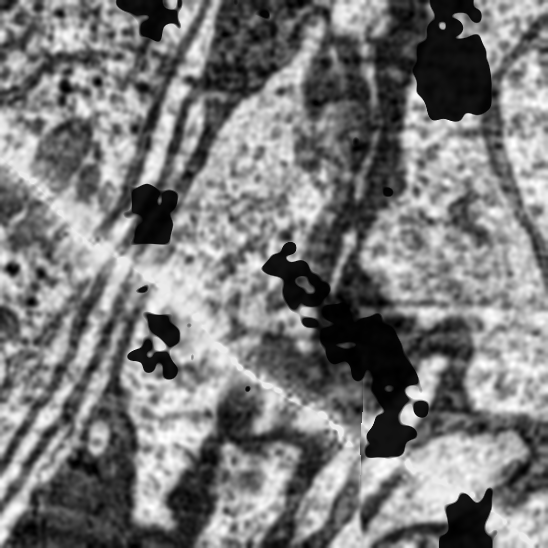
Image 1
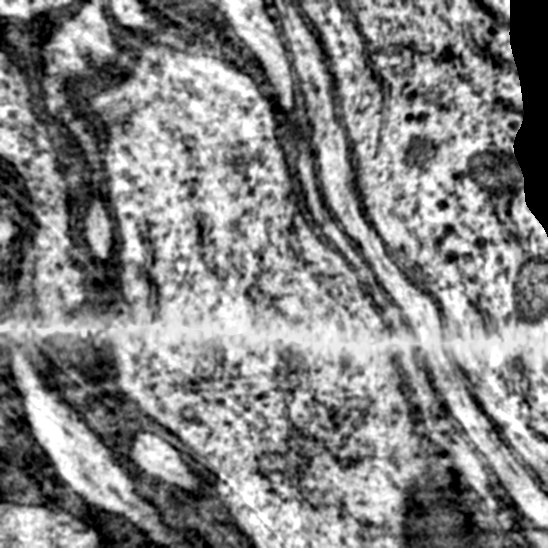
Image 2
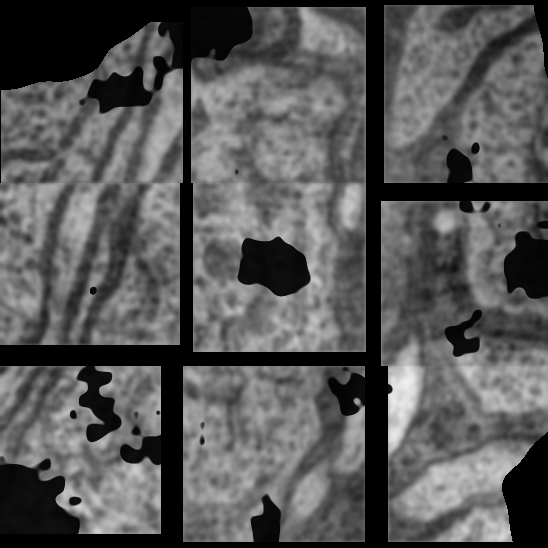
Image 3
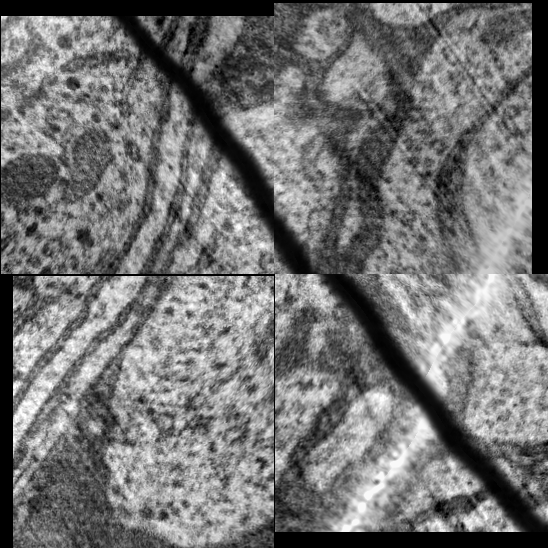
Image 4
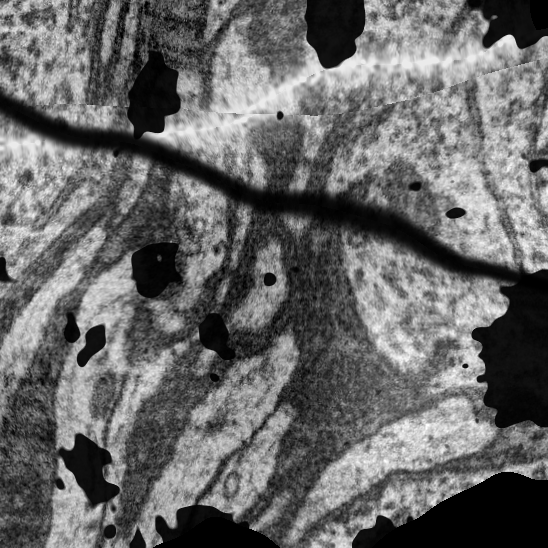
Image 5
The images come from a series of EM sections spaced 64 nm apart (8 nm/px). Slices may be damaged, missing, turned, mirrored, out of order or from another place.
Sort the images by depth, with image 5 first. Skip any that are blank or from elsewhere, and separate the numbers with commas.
5, 1, 4, 2, 3

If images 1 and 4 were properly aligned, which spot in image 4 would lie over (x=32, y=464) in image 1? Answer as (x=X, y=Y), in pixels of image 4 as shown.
(x=25, y=441)

